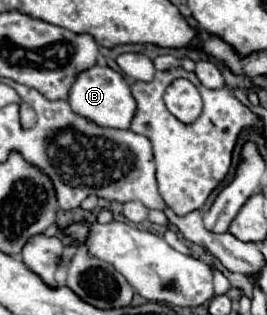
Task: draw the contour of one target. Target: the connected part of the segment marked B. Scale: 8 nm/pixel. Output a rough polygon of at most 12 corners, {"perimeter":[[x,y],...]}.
{"perimeter":[[98,65],[70,89],[74,113],[128,129],[136,101],[124,75]]}

